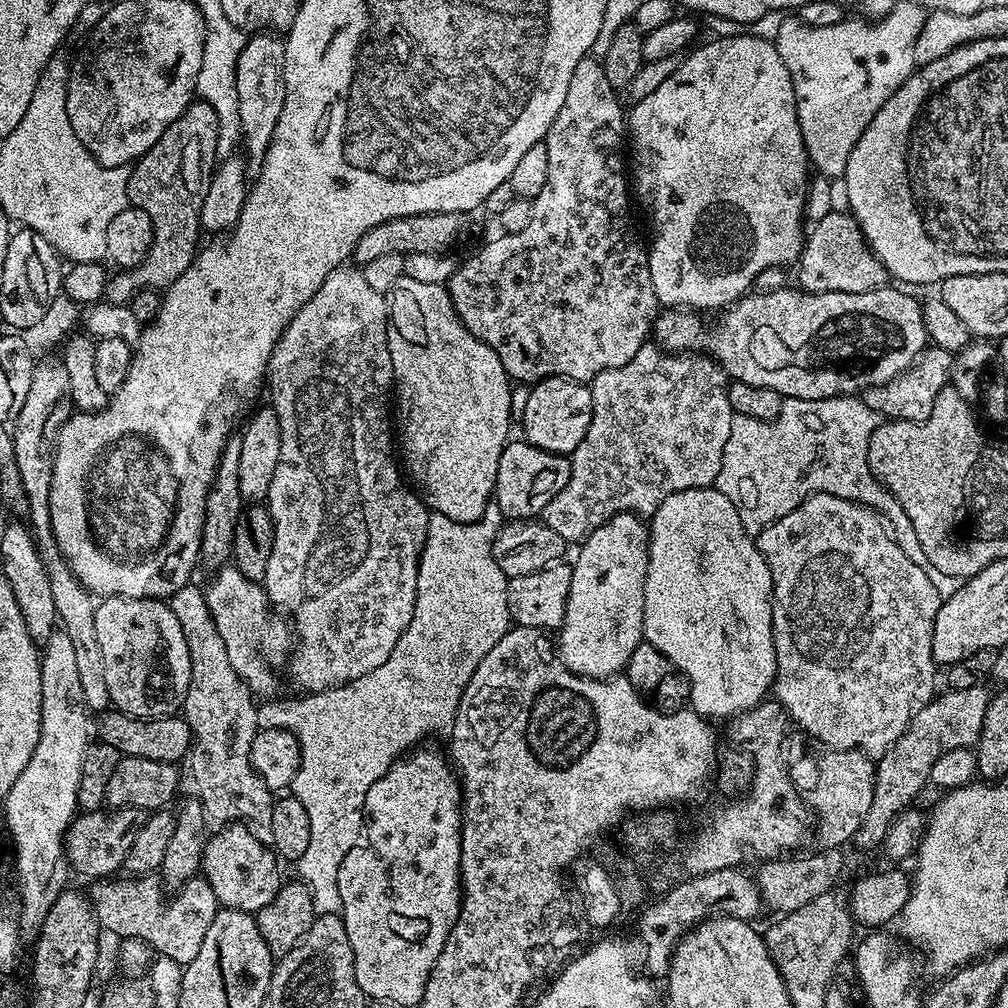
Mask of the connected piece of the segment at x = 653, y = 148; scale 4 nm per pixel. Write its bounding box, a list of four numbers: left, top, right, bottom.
[626,36,810,310]

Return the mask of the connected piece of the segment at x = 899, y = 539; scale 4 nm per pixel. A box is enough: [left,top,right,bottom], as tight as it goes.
[715,396,962,598]

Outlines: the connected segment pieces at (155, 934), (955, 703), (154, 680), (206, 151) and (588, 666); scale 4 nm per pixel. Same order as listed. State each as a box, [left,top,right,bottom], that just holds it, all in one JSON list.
[[90,875,218,966],[855,686,989,848],[94,596,190,720],[106,102,219,304],[558,512,648,680]]

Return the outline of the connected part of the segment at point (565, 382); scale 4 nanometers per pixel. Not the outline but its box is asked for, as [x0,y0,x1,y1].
[518,376,592,456]

